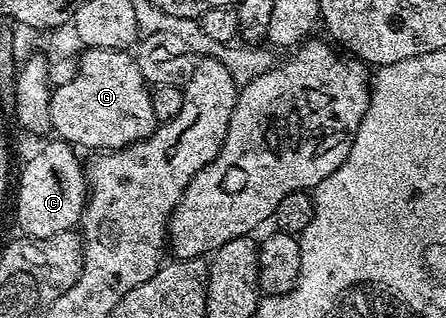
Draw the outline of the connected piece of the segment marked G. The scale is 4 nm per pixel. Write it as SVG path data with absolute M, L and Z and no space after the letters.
M85 49L82 54L78 60L78 73L71 83L52 90L49 99L52 132L74 147L92 151L116 151L147 139L159 123L155 111L151 111L150 86L139 71L136 56L123 49Z

